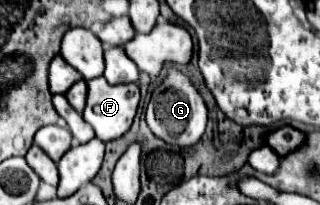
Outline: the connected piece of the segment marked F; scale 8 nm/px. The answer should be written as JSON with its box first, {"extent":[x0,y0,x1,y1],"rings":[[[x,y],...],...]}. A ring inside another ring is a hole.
{"extent":[83,77,139,141],"rings":[[[103,77],[87,81],[87,105],[83,111],[83,119],[95,129],[97,139],[101,141],[113,141],[119,139],[125,131],[129,131],[133,117],[137,113],[139,105],[139,87],[135,83],[121,83],[121,85],[109,85]]]}

